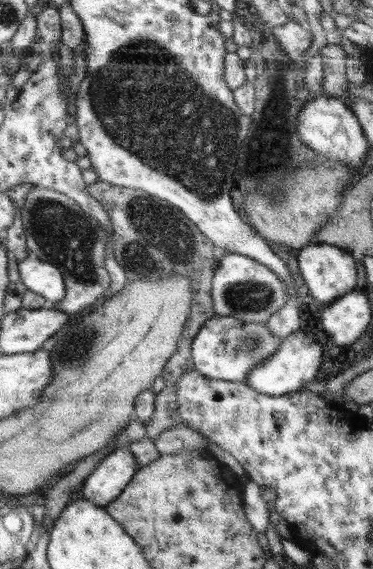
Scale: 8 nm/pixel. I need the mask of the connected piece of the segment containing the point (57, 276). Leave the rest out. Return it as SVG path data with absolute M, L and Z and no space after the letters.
M29 256L18 263L18 271L22 284L29 291L42 295L54 305L66 295L63 274L54 265Z

